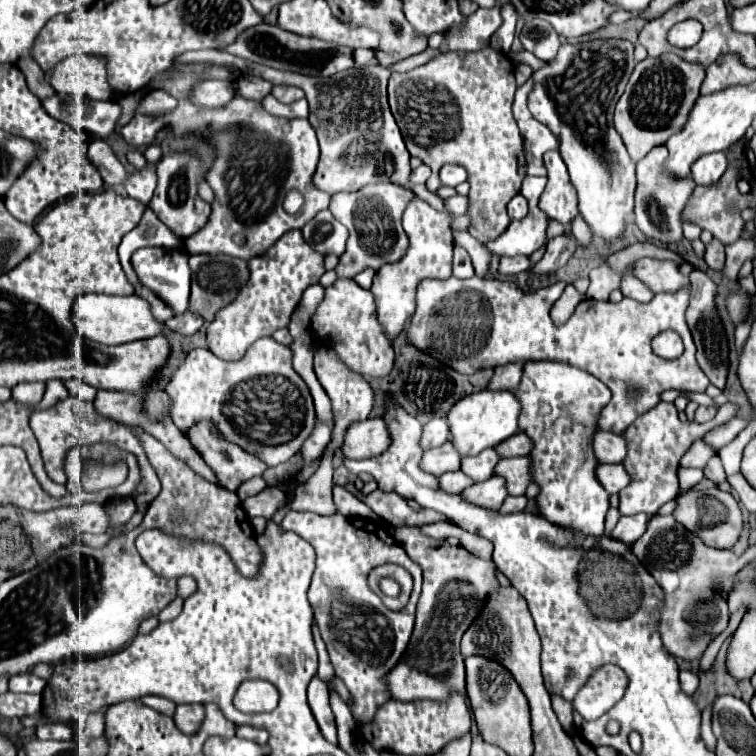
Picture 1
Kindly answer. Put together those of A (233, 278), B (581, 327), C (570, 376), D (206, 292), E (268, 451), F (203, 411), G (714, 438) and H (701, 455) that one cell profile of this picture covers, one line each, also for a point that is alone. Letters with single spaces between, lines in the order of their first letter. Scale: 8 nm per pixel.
A D
B
C
E F
G
H

